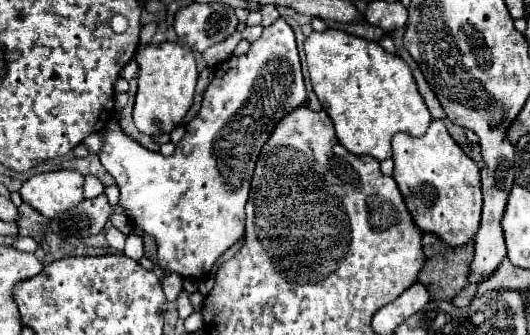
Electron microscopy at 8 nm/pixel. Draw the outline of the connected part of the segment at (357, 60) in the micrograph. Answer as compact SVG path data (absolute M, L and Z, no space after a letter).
M328 28L324 32L312 32L304 42L304 52L306 52L312 90L316 92L324 112L332 118L340 144L352 154L370 154L378 160L386 160L390 158L390 140L396 132L422 136L428 130L432 122L430 112L418 92L412 70L400 56L388 54L376 42L364 40L360 36L336 28Z

